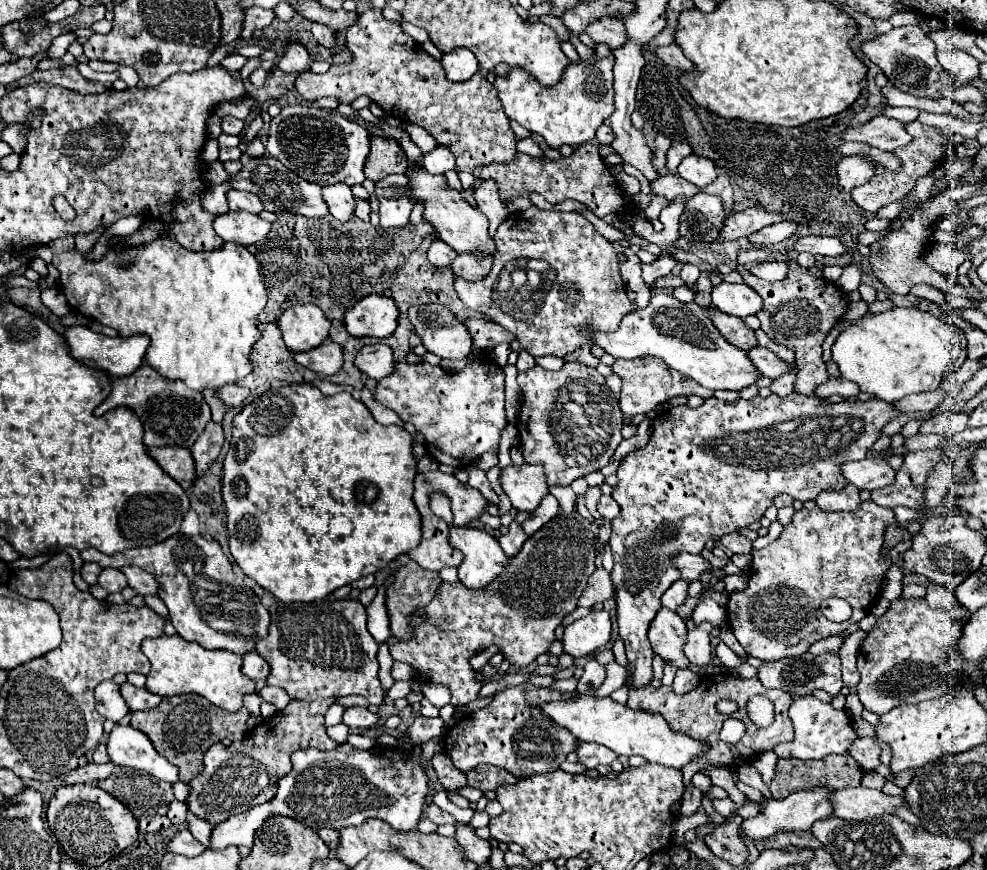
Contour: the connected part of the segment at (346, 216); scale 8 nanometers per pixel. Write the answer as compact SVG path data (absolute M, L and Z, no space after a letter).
M334 184L322 188L324 200L330 208L330 214L340 222L350 222L354 218L356 200L352 196L352 190L346 184Z

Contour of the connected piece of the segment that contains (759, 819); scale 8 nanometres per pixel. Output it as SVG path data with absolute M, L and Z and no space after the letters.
M814 788L812 792L796 792L782 800L768 800L754 818L746 818L740 826L740 832L750 842L762 842L774 838L778 832L800 832L810 830L812 824L820 818L832 816L832 806L828 802L828 788Z

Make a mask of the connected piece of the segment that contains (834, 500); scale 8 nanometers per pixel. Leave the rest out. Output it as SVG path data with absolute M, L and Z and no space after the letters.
M852 484L842 490L826 490L816 496L816 504L824 510L856 510L860 506L858 492L860 490L852 488Z

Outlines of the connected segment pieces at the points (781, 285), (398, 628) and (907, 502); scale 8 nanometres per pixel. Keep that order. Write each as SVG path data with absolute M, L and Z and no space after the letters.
M794 260L788 262L788 266L790 266L790 272L780 282L760 280L760 278L752 276L742 266L738 266L736 270L742 274L744 282L750 288L754 288L764 300L764 308L756 314L756 318L762 324L760 328L766 332L766 336L772 342L782 344L796 354L798 376L796 376L796 382L794 382L794 392L798 392L802 396L814 396L816 386L830 378L828 372L826 372L826 364L822 360L822 342L828 336L830 328L846 312L848 298L836 284L810 276L808 270L798 266Z
M414 560L398 568L396 580L386 592L390 630L398 640L408 640L408 632L412 632L412 628L408 626L408 616L416 608L424 608L432 600L440 582L442 580L438 572L424 570Z
M940 450L926 452L910 452L904 456L902 468L896 472L896 480L888 488L880 488L872 492L872 500L878 506L896 508L906 506L912 510L924 508L924 484L926 478L934 472L934 466L944 458Z

